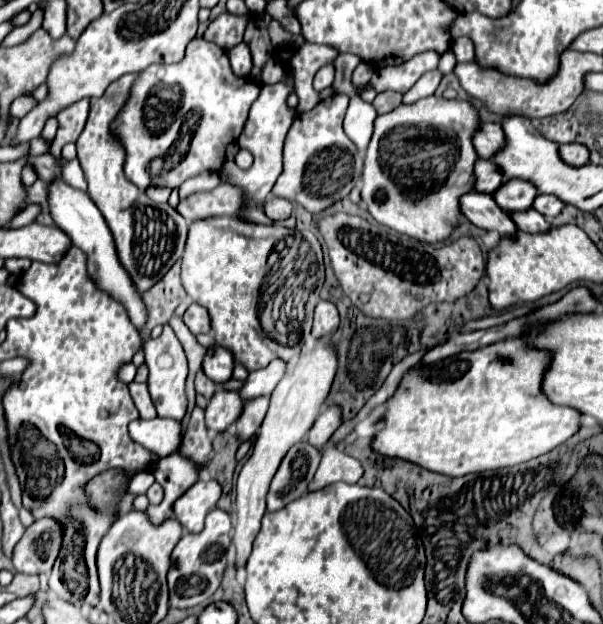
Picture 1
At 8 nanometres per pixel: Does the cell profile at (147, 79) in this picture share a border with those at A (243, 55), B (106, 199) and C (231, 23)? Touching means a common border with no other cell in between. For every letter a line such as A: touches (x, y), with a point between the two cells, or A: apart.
A: touches (232, 68)
B: touches (119, 141)
C: touches (214, 43)

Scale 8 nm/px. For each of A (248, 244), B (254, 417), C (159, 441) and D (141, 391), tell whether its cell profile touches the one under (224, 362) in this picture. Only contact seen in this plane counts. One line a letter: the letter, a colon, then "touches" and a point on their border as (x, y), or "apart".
A: touches (226, 349)
B: apart
C: apart
D: apart

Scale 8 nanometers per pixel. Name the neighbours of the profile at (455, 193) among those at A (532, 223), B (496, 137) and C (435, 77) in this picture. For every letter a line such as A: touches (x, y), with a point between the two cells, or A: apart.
A: apart
B: touches (472, 142)
C: touches (417, 101)

